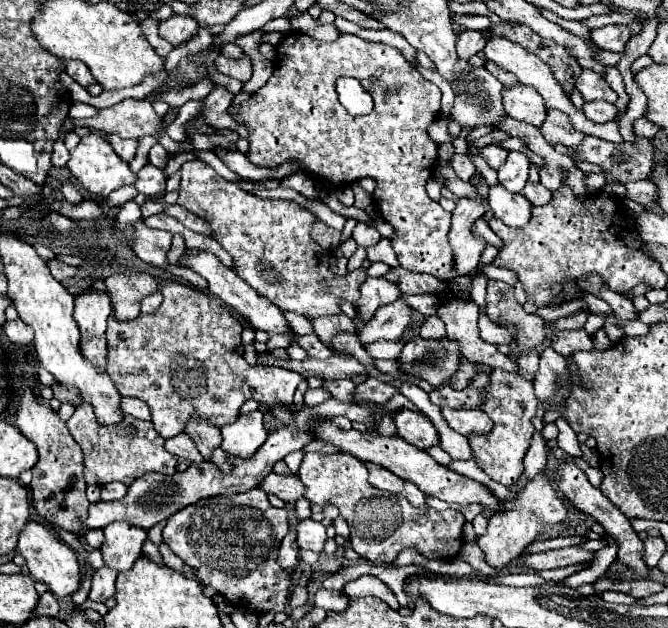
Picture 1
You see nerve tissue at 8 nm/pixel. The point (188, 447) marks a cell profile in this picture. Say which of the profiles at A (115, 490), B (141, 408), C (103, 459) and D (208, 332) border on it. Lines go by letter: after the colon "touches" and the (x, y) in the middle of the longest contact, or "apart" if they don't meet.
A: apart
B: apart
C: touches (170, 451)
D: touches (174, 435)

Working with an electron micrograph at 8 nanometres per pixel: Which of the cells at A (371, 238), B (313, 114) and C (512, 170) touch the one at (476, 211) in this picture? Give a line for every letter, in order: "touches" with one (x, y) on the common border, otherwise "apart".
A: apart
B: touches (450, 244)
C: apart

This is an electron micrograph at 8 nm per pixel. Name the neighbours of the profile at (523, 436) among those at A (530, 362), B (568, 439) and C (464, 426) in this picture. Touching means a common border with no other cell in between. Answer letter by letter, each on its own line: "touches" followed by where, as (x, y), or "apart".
A: touches (526, 378)
B: apart
C: touches (490, 429)

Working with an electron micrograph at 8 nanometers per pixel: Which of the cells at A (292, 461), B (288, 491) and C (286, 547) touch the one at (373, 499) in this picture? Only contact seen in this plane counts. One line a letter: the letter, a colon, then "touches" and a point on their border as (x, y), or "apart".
A: touches (301, 462)
B: touches (304, 483)
C: apart

